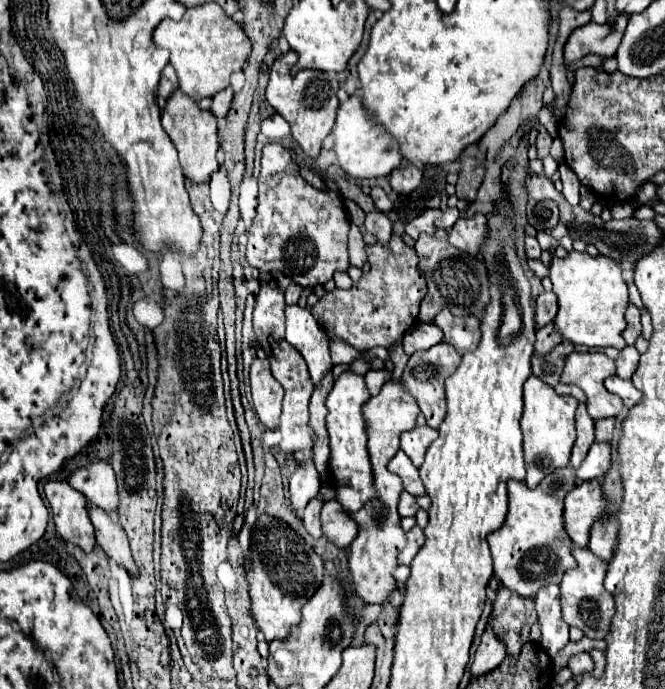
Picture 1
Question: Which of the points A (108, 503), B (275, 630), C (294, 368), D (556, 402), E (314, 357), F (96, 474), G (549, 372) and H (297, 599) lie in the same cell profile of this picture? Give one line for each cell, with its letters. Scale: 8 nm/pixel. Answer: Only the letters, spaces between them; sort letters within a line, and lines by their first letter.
A F
B H
C
D
E
G

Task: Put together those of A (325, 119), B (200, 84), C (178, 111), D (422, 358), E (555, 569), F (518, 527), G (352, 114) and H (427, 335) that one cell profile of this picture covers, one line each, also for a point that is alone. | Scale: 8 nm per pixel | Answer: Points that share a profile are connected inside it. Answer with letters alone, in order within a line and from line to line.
A
B
C
D
E F
G
H

